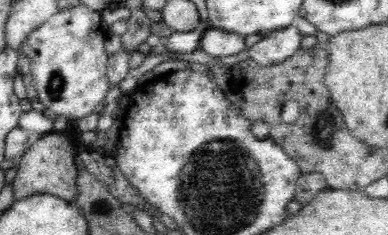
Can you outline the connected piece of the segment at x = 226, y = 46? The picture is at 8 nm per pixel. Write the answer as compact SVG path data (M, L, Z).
M208 26L201 36L199 47L214 58L222 58L242 52L246 47L244 39L239 34Z

